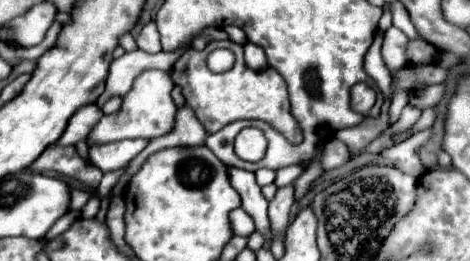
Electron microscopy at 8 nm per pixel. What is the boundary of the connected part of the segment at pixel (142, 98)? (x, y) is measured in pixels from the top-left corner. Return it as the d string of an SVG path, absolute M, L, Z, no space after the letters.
M144 70L132 84L132 90L122 96L122 106L118 114L106 114L102 120L92 128L88 134L88 144L100 142L116 142L116 140L126 140L126 138L158 138L168 134L174 128L174 116L176 116L176 106L170 98L174 84L170 80L168 72L162 70Z

